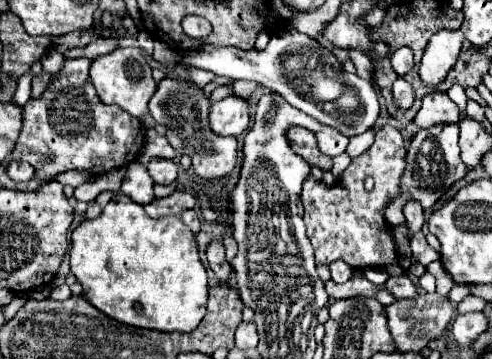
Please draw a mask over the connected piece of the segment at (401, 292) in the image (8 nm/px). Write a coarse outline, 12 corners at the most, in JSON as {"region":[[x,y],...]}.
{"region":[[389,276],[385,286],[395,298],[413,298],[417,292],[405,276]]}

